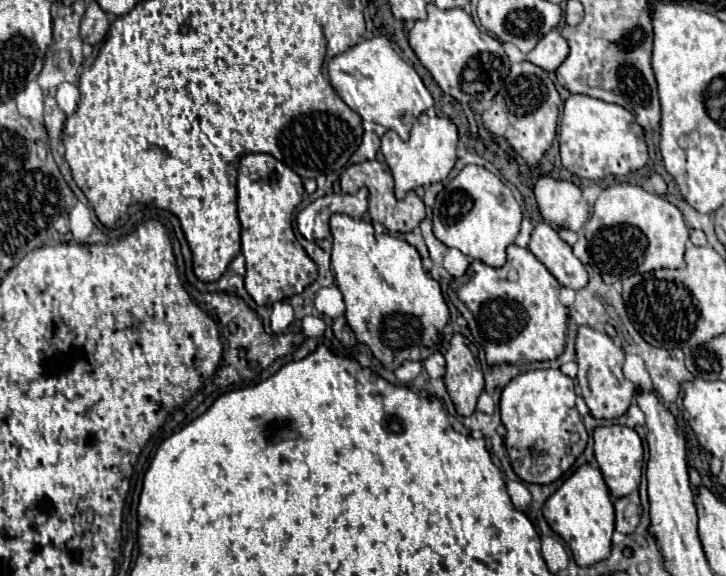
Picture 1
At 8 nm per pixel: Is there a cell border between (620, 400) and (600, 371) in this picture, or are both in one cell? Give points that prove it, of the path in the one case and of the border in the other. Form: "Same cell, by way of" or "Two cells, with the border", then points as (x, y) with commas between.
Same cell, by way of (600, 392)

